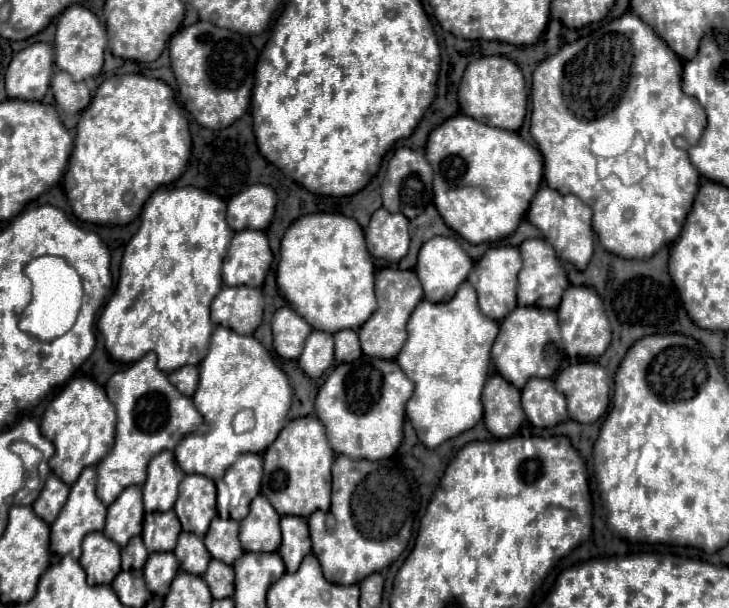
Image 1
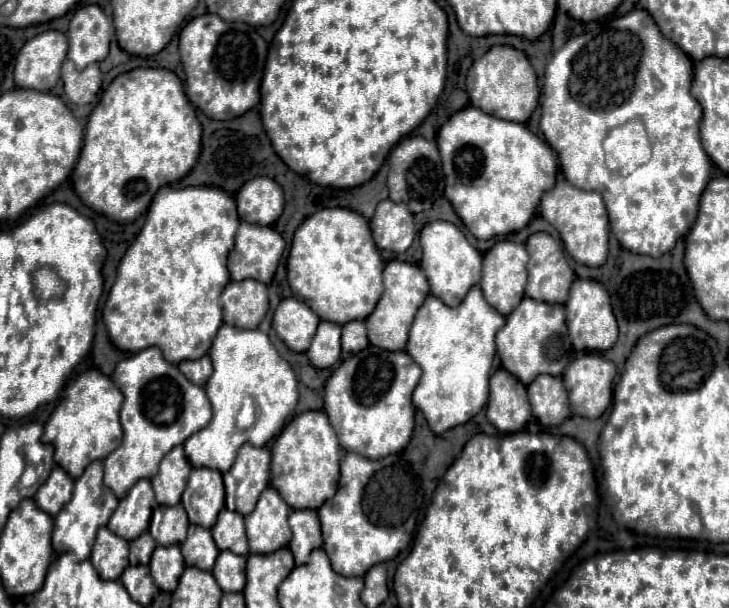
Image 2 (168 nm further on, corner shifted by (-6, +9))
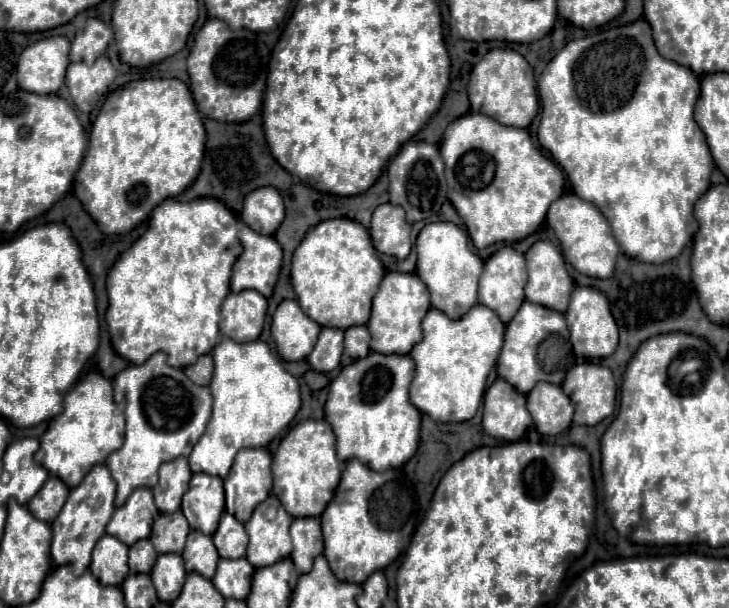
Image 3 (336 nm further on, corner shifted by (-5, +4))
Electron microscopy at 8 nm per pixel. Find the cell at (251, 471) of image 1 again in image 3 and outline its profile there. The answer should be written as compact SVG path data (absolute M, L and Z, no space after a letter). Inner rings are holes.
M252 447L242 449L238 453L238 457L234 459L234 465L224 479L225 510L236 517L238 521L246 523L250 519L254 507L268 497L268 493L272 489L270 465L272 465L272 455L266 449L252 449Z

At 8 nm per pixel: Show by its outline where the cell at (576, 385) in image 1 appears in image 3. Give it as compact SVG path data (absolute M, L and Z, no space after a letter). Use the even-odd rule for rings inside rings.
M582 363L572 367L562 383L562 391L574 405L574 423L598 425L616 409L616 381L608 367Z

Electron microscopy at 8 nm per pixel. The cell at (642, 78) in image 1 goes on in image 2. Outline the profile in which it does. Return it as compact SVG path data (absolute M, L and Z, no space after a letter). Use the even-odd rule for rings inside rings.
M633 8L625 16L569 38L545 68L539 128L557 152L567 182L603 196L611 232L623 248L635 254L663 256L673 250L677 238L685 236L695 222L699 198L709 182L711 160L699 140L703 108L689 94L691 78L691 58L659 32L655 20L643 8Z

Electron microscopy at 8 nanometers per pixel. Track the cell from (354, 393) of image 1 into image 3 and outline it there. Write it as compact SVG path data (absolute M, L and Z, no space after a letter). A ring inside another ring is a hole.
M370 353L364 359L346 365L330 383L326 401L326 421L336 435L338 459L358 459L374 471L398 469L418 449L420 411L408 399L408 387L414 379L414 361L410 355Z

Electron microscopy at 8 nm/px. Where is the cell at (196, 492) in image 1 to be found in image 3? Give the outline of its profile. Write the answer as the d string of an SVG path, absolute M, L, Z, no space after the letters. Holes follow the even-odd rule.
M194 473L190 489L182 497L182 513L192 529L212 535L224 511L222 479L208 473Z

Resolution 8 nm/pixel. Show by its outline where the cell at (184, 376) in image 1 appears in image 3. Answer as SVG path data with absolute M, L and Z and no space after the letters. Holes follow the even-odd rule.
M200 355L198 361L190 367L184 369L184 373L190 377L190 381L194 381L196 385L208 385L212 379L212 371L214 371L214 363L212 363L212 355Z

